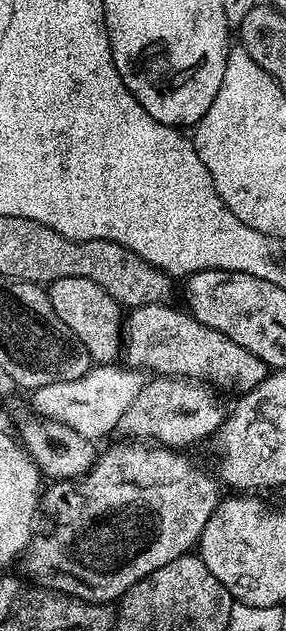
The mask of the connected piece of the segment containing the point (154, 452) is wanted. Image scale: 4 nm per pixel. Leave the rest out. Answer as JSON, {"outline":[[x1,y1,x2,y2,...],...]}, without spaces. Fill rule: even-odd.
{"outline":[[120,441,124,443,116,443,109,451,101,450,99,452,96,463,91,471,86,475,80,476,78,479,62,479,52,481,43,488,42,491,42,511,52,518,52,528,45,535,37,534,32,542,28,545,28,550,22,556,22,564,24,563,25,580,33,579,35,586,40,589,49,591,60,591,63,595,70,597,78,597,82,601,90,601,91,603,107,603,115,604,120,600,124,593,136,582,154,573,156,569,160,569,162,565,166,565,175,558,189,554,199,544,200,536,203,533,206,523,214,513,216,507,222,500,222,487,215,478,212,479,199,467,196,463,191,463,187,459,187,454,181,453,179,450,153,445,148,441]]}

